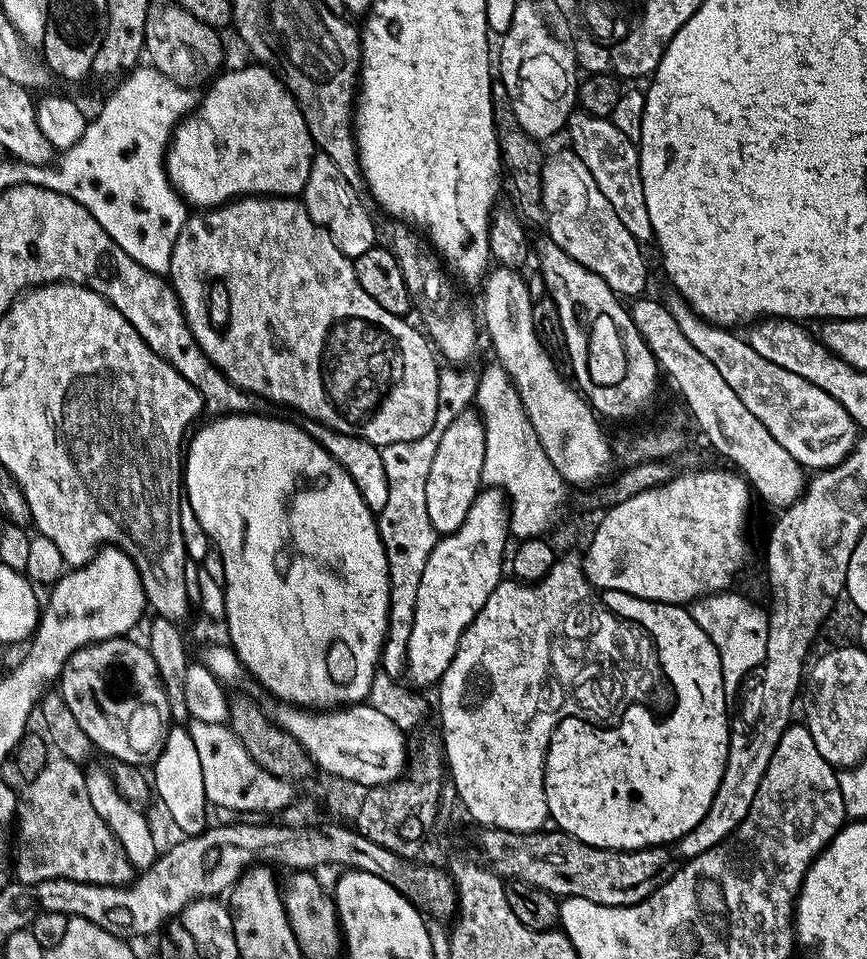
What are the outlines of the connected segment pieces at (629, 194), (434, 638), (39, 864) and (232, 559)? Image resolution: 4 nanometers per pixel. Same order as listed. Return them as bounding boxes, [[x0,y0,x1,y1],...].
[[566,110,653,242],[404,487,510,690],[14,758,134,886],[182,414,390,710]]

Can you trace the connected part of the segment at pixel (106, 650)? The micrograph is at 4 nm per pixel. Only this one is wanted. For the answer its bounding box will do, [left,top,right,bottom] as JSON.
[58,637,172,766]

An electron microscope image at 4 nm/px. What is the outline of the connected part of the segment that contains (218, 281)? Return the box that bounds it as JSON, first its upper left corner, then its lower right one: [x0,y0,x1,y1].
[167,196,440,449]

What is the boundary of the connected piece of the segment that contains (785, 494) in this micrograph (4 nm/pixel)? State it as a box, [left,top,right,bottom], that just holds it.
[631,298,806,510]

